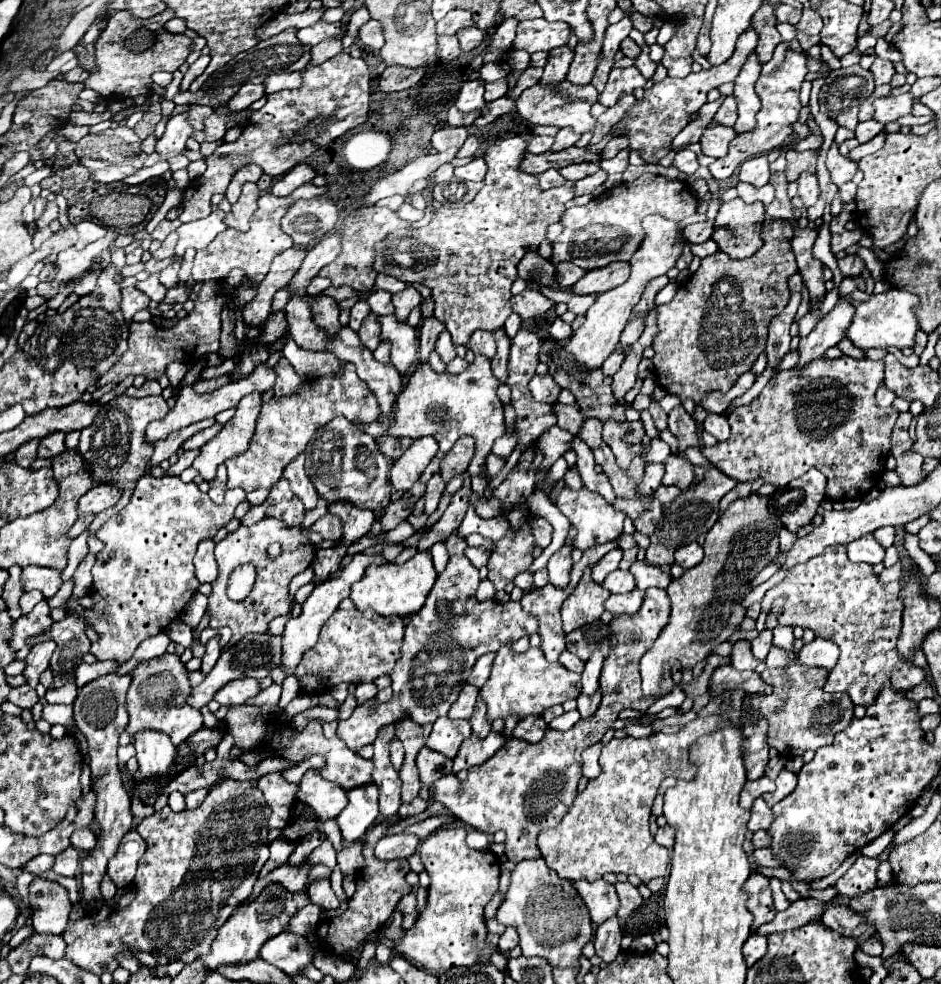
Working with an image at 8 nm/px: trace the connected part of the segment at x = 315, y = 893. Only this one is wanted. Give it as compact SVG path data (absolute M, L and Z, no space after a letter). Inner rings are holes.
M319 879L319 881L311 883L307 889L307 895L309 895L311 903L319 905L321 909L337 909L339 907L339 899L335 897L335 893L331 889L329 879Z

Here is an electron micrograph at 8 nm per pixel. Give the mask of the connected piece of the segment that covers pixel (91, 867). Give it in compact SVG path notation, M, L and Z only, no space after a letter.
M105 675L99 677L87 685L83 685L75 699L75 725L85 735L89 743L89 757L91 757L91 789L97 795L95 805L95 817L99 823L99 843L97 847L85 857L81 863L81 887L83 887L83 901L97 901L101 899L99 883L105 873L107 861L115 855L115 849L119 845L119 839L133 829L133 813L131 813L131 799L123 787L121 773L117 767L117 747L119 747L119 735L127 727L127 709L125 709L125 693L131 683L131 675Z

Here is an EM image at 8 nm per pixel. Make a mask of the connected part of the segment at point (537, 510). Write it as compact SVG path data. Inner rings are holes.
M535 487L535 493L527 499L527 503L529 503L529 511L531 511L531 513L535 513L535 515L547 519L547 521L553 525L553 529L555 529L555 531L553 531L553 541L551 541L551 545L545 547L543 553L541 553L541 555L531 563L531 567L529 567L529 571L535 573L537 569L543 569L543 567L547 565L549 557L551 557L553 553L557 553L557 551L565 545L567 535L569 535L569 529L571 529L571 523L569 523L567 517L557 509L557 505L553 505L551 499L549 499L545 493L541 493L537 487Z

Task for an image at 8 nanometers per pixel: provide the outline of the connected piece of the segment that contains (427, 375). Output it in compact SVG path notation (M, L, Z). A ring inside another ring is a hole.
M483 355L475 357L475 361L469 363L469 367L459 375L451 375L447 371L437 373L425 361L417 367L417 371L411 375L407 387L403 389L401 395L407 395L407 401L399 401L405 405L397 405L394 422L389 427L381 427L382 424L379 421L369 425L354 424L359 430L374 438L389 435L419 439L419 437L431 435L437 439L439 449L443 453L447 453L459 437L471 435L477 443L477 451L473 455L473 462L468 466L467 472L478 474L485 465L485 457L491 451L493 441L505 433L503 403L497 397L497 387L499 387L499 381L491 371L491 361ZM421 399L423 399L423 415L421 415Z

